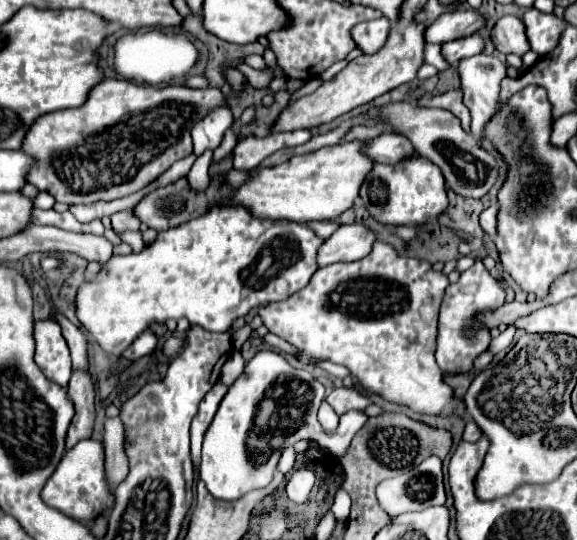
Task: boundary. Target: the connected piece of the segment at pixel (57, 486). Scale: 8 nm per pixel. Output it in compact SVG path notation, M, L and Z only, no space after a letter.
M82 439L72 449L68 449L52 473L52 477L46 481L42 489L44 503L56 507L64 515L82 521L92 523L96 515L104 509L110 509L114 503L114 495L108 493L108 485L104 483L104 447L100 441L94 439Z

